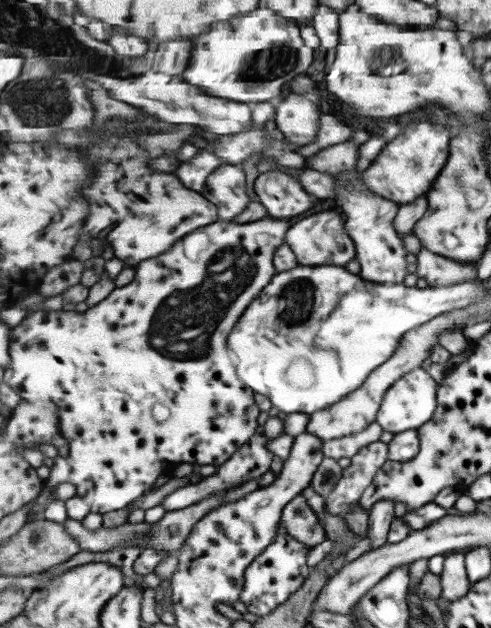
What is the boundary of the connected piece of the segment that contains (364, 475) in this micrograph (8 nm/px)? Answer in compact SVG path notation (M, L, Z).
M380 440L369 444L369 446L363 448L353 456L351 459L352 463L344 469L341 480L339 480L337 486L333 489L333 492L325 498L325 506L328 509L328 512L333 516L343 518L348 525L348 528L355 536L359 536L359 539L364 537L367 538L369 534L370 511L353 506L359 504L366 488L374 482L379 470L383 468L389 459L389 448L387 444L380 442Z

